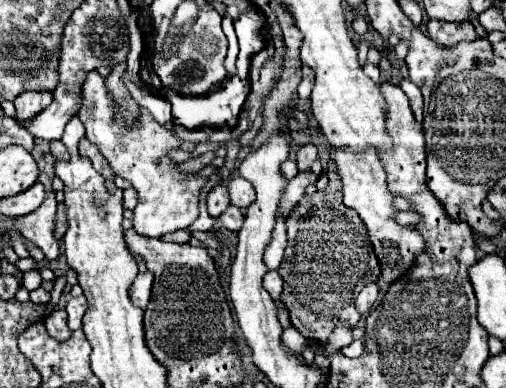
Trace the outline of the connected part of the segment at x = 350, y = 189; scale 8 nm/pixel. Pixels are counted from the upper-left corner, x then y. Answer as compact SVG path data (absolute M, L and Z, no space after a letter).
M332 147L330 157L336 163L336 171L342 181L344 203L350 209L354 209L360 215L360 219L366 223L370 241L374 245L374 251L376 251L380 267L382 267L382 281L390 285L398 277L402 277L404 271L410 269L416 253L424 251L424 239L416 229L412 229L408 225L398 225L392 219L392 215L396 211L392 209L392 193L386 187L386 171L378 159L378 153L372 151L372 147L368 147L368 151L362 151L362 153L340 151L340 149Z

